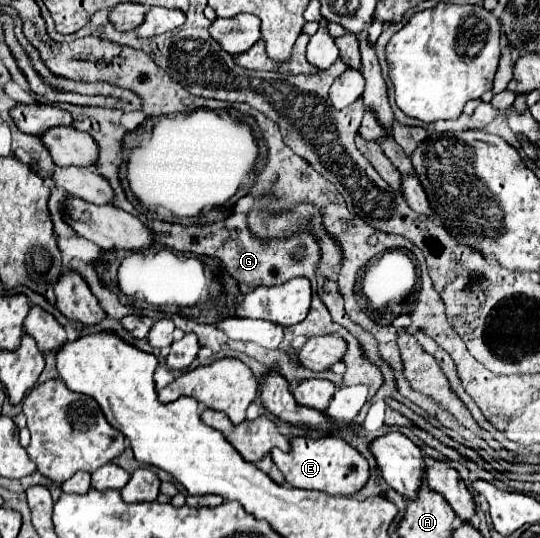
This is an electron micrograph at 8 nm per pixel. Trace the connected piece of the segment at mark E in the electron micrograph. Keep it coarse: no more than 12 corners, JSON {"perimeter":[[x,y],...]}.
{"perimeter":[[295,437],[271,451],[287,485],[349,497],[367,459],[341,437]]}

